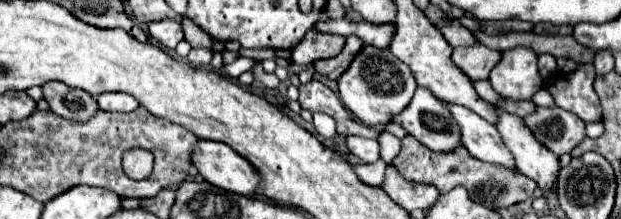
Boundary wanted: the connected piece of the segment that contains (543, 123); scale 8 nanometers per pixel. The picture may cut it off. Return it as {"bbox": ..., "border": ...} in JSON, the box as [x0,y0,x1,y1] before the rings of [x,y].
{"bbox":[523,106,585,156],"border":[[[557,106],[537,108],[533,114],[525,116],[523,122],[535,134],[537,142],[557,156],[571,152],[571,148],[585,138],[585,122]]]}

